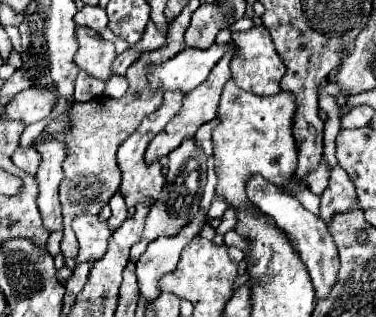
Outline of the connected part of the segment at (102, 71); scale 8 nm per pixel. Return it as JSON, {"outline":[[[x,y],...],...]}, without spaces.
{"outline":[[[76,26],[76,42],[78,42],[78,52],[74,54],[76,66],[94,78],[108,80],[112,76],[110,66],[116,58],[114,44],[106,42],[96,32],[92,34],[92,30],[86,26]]]}

